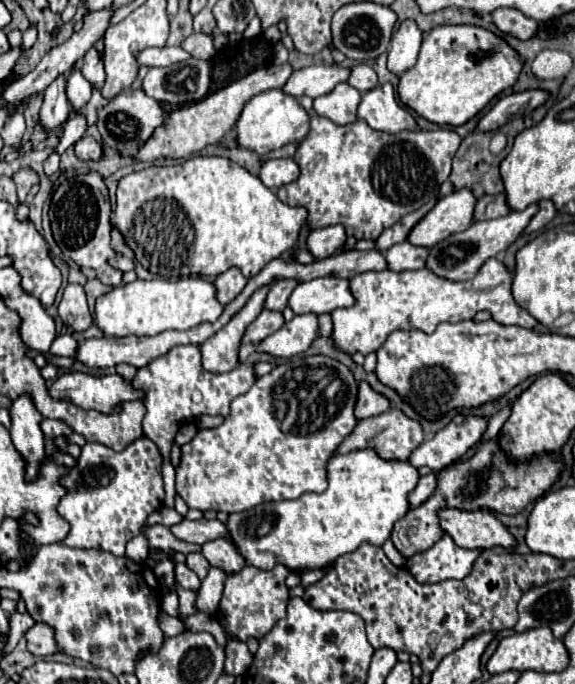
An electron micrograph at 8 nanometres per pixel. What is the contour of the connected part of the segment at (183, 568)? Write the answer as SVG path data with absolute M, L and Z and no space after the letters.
M177 563L177 567L175 567L175 577L177 577L177 581L181 583L181 587L183 587L183 589L189 589L189 591L197 591L199 585L201 585L199 577L197 577L185 563Z

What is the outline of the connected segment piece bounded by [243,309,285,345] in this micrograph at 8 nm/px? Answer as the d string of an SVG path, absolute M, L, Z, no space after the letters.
M263 309L261 315L247 327L245 331L245 339L243 339L243 345L247 343L261 343L265 337L273 335L277 329L281 329L285 325L285 319L283 319L283 313L281 311L269 311L269 309Z

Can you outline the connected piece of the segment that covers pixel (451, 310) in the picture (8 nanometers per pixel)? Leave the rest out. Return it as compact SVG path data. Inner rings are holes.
M489 259L481 271L469 281L449 281L435 275L431 269L417 271L367 271L355 275L349 285L357 303L349 309L337 309L333 317L333 341L335 345L353 355L361 351L363 355L377 351L389 333L403 329L419 329L423 333L433 333L435 327L443 321L459 323L473 319L477 311L489 311L493 321L501 325L519 325L525 329L535 329L537 319L531 317L523 307L519 307L511 295L513 275L499 259Z

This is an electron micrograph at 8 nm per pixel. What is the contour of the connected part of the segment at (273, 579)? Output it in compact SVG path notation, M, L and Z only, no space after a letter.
M281 564L273 567L271 571L263 571L263 569L249 565L249 567L243 567L239 573L229 575L225 581L223 599L219 605L219 611L225 613L225 619L223 619L225 633L229 633L241 641L247 641L249 637L261 639L261 635L265 635L273 627L273 623L277 623L277 619L283 619L285 607L289 601L285 577L291 572Z

